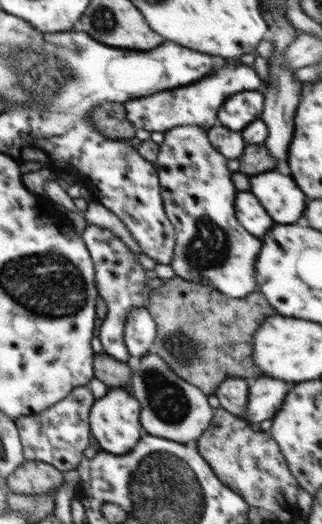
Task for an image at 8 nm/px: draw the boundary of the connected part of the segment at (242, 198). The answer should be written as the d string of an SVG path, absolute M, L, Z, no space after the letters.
M250 190L238 191L234 203L237 220L251 235L261 239L275 225Z

